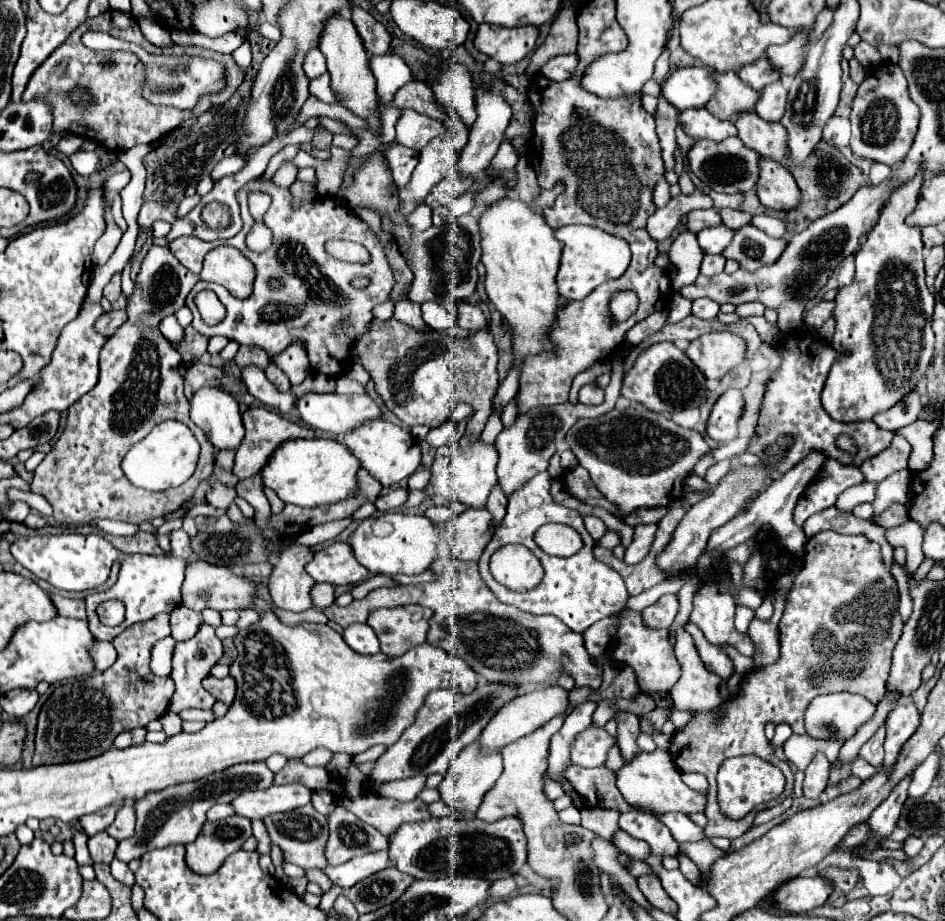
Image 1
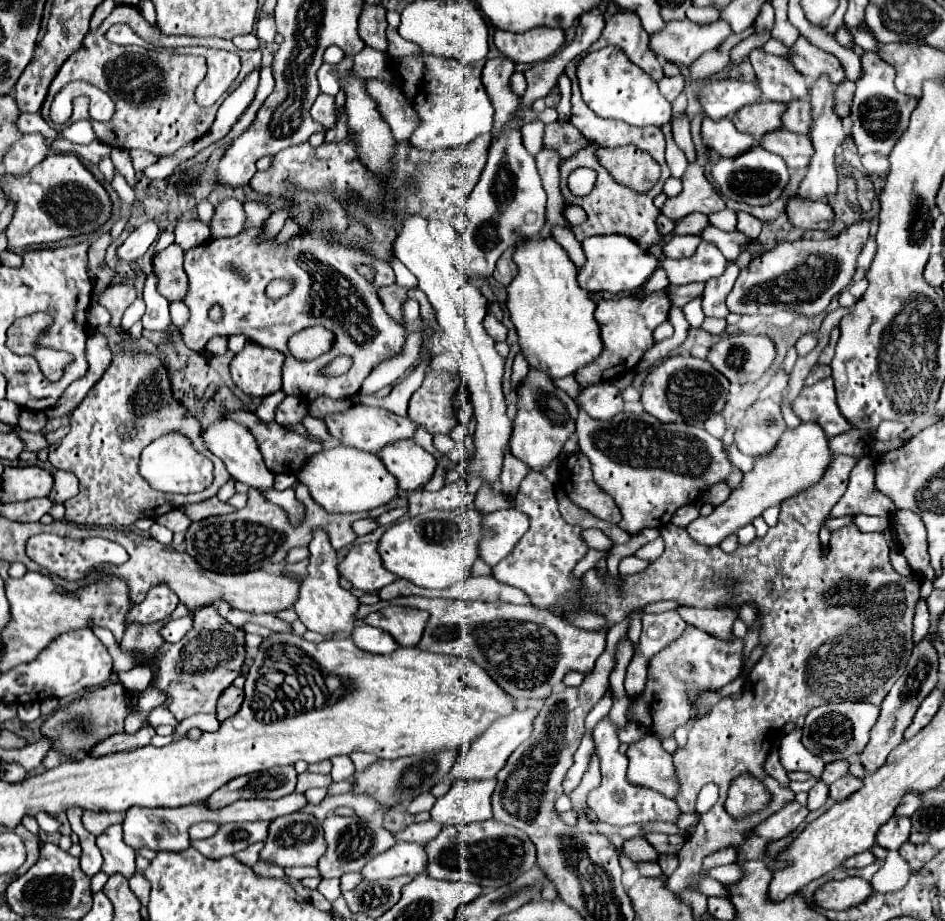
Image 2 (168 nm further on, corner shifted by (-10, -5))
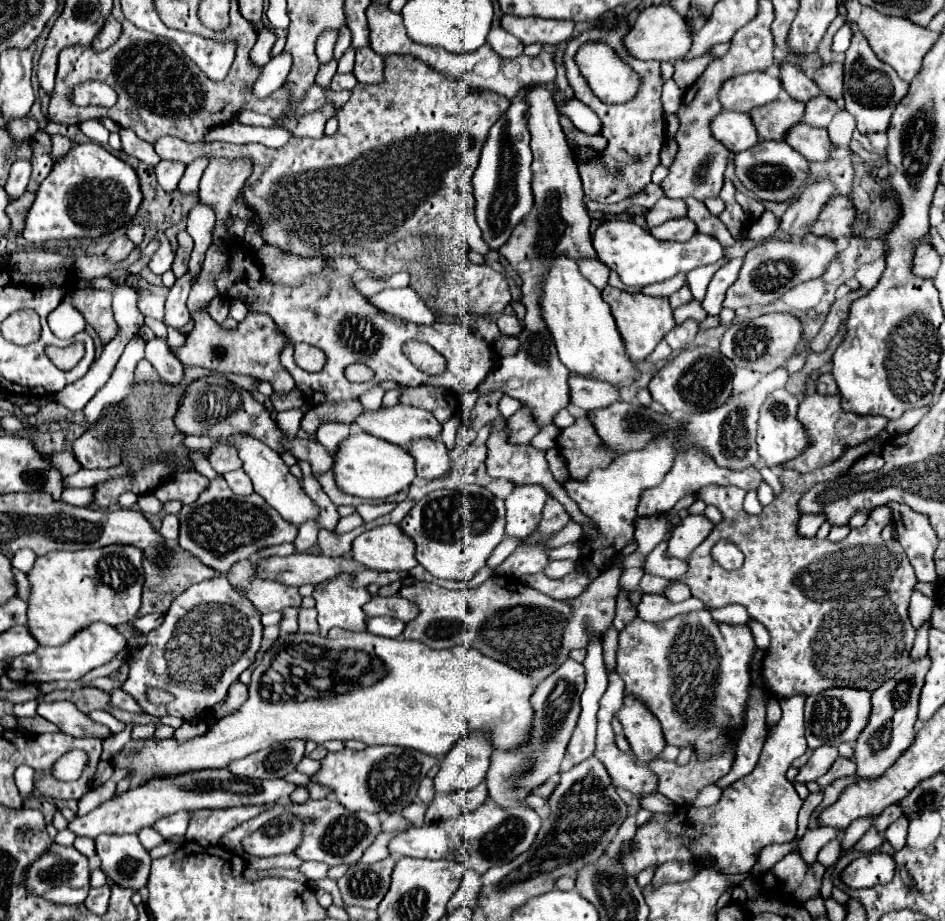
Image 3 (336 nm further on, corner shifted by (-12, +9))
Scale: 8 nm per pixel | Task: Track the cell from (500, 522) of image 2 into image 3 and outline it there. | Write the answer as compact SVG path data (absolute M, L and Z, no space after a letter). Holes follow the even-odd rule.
M532 484L516 486L512 494L506 498L508 536L526 538L528 534L532 534L540 524L542 508L548 498L550 498L550 492L540 486L532 486Z

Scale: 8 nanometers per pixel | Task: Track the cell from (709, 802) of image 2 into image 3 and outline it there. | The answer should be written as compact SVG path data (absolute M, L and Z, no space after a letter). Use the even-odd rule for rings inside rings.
M752 686L750 691L750 700L746 711L746 724L744 732L738 738L738 756L734 760L732 770L718 780L716 784L720 788L728 788L732 782L744 778L746 774L750 774L758 762L762 744L764 744L764 736L766 736L766 699L767 691L762 686Z

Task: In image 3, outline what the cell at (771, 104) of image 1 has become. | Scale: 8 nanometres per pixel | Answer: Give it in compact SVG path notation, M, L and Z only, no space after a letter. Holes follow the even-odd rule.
M820 94L820 96L812 98L812 100L806 104L804 122L806 122L806 124L812 124L812 126L828 126L836 112L838 112L836 102L834 102L834 100L828 100L824 94Z

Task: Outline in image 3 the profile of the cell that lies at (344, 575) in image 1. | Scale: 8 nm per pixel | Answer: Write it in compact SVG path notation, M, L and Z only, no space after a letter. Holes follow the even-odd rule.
M378 526L372 528L364 534L360 534L354 544L352 544L352 558L360 564L364 564L370 570L378 570L378 572L400 572L400 570L412 570L418 562L414 558L414 544L412 538L404 536L404 532L400 532L400 526Z

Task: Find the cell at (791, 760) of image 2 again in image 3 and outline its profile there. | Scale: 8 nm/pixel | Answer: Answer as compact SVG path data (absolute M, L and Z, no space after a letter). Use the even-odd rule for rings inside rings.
M806 696L780 700L782 718L770 730L756 768L742 780L736 780L736 784L730 784L714 806L680 806L670 814L652 814L630 842L622 842L618 860L624 872L628 872L628 876L638 876L646 868L658 868L672 860L712 860L718 870L740 874L752 870L762 848L792 842L796 838L796 818L802 800L793 784L786 780L786 770L792 760L802 756L808 748L804 738L804 702Z

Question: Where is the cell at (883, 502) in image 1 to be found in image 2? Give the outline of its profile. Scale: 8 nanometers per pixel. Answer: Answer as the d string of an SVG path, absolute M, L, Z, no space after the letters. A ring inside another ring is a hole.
M862 456L850 474L850 484L846 494L834 504L828 518L838 518L846 514L872 514L882 518L892 518L898 512L894 502L886 494L878 494L874 486L874 460Z

